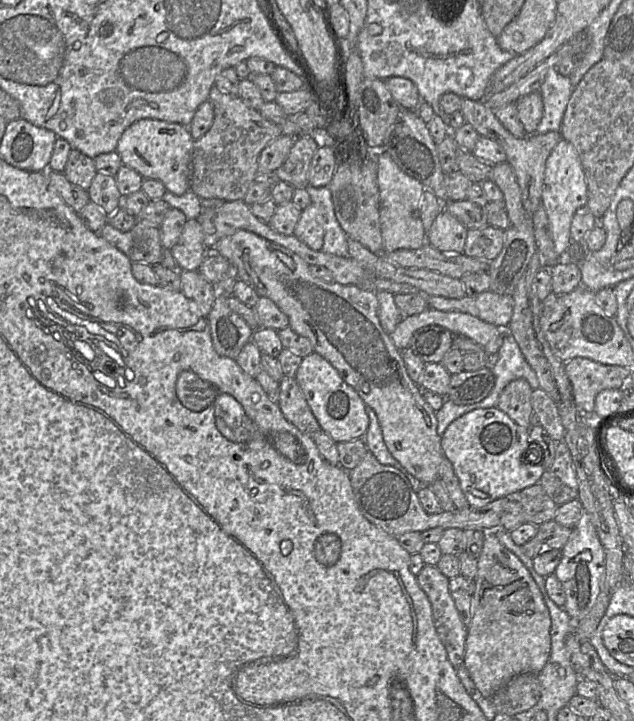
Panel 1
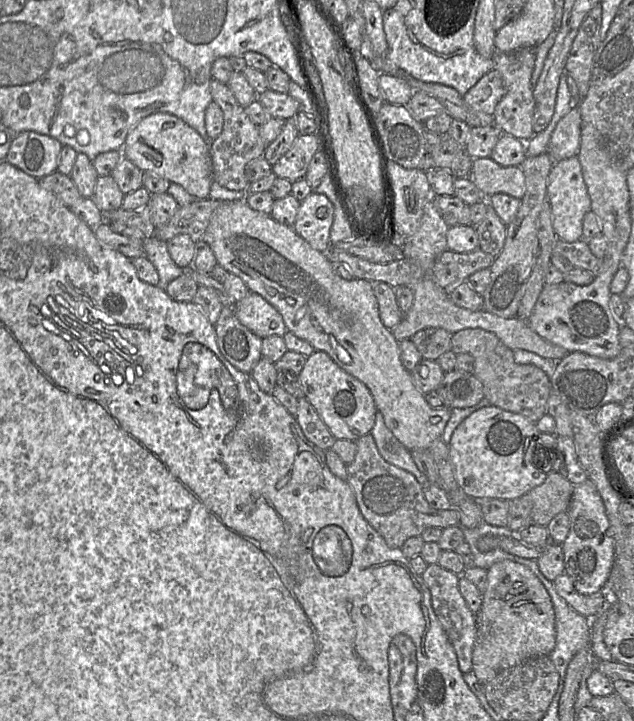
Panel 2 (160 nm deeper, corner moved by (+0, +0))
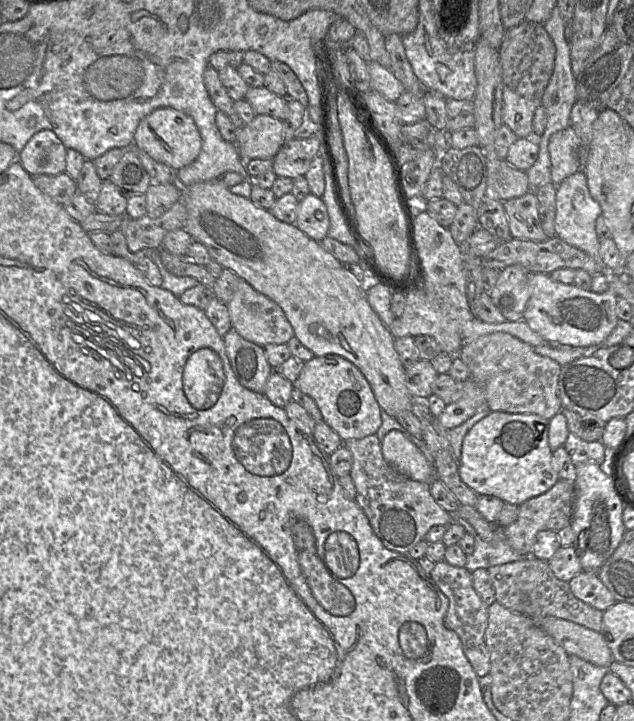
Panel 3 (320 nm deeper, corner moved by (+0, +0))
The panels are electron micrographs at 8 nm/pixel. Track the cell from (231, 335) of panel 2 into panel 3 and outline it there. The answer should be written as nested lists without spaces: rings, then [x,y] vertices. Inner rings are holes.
[[[233,328],[223,337],[226,353],[239,383],[263,393],[274,369],[268,363],[265,349],[241,337]]]

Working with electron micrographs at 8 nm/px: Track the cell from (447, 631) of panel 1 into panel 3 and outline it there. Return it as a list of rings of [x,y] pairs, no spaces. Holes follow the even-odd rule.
[[[436,562],[430,577],[448,599],[448,609],[444,618],[445,626],[454,631],[462,644],[462,649],[478,677],[490,671],[489,652],[485,644],[485,630],[488,625],[488,607],[473,588],[472,575],[465,567],[456,567],[447,562]]]

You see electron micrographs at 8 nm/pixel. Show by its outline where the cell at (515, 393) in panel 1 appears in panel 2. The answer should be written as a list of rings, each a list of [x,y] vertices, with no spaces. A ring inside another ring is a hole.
[[[465,328],[452,334],[451,350],[457,355],[468,353],[474,358],[472,373],[483,385],[484,397],[491,405],[523,415],[536,423],[548,411],[548,398],[552,391],[551,379],[532,364],[518,364],[513,350],[494,333],[481,328]]]

